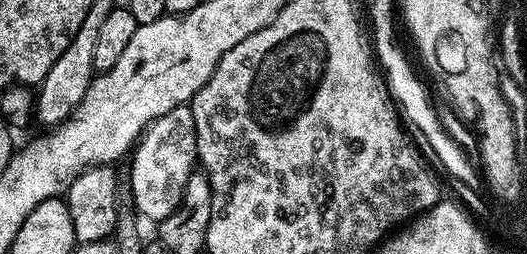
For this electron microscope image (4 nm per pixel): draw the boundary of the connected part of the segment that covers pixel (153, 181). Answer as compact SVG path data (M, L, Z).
M191 106L175 107L153 123L149 123L131 152L132 172L128 179L132 182L132 199L136 207L148 219L159 221L170 217L180 204L186 181L197 166L196 130Z

